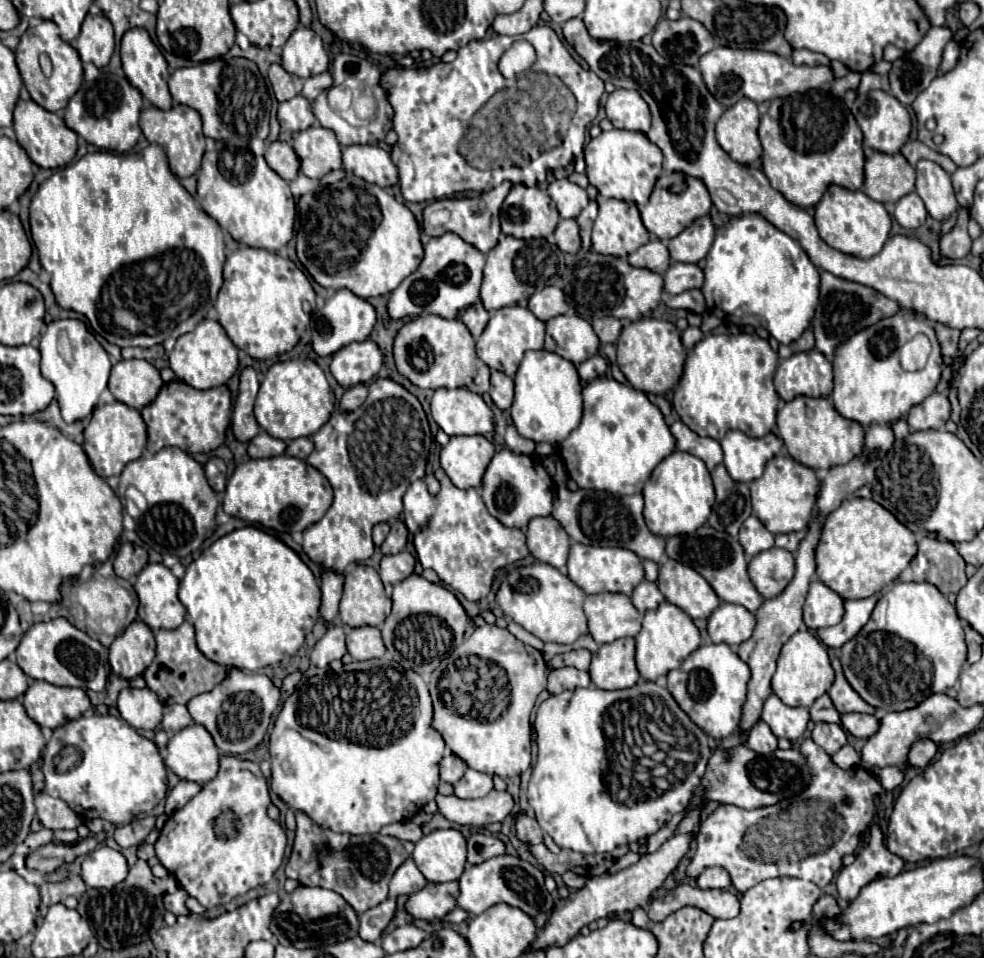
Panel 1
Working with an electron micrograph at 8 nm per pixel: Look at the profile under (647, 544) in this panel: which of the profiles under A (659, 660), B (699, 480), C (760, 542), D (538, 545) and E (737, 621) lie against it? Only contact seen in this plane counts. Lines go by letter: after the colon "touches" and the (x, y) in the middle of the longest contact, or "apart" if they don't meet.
A: apart
B: touches (645, 520)
C: apart
D: touches (562, 527)
E: apart

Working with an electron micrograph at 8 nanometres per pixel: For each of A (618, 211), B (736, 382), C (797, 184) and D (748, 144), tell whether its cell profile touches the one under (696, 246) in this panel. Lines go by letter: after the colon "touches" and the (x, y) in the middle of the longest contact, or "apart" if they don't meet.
A: apart
B: apart
C: apart
D: apart

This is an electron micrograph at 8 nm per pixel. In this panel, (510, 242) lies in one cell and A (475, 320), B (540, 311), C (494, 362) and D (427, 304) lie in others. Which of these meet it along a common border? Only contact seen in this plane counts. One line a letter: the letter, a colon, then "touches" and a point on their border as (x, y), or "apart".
A: touches (484, 307)
B: touches (541, 289)
C: touches (507, 306)
D: touches (479, 293)

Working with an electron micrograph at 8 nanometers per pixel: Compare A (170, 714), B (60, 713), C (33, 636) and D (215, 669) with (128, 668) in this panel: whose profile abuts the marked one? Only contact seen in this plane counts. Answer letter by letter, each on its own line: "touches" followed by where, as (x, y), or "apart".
A: apart
B: apart
C: touches (107, 661)
D: touches (154, 653)

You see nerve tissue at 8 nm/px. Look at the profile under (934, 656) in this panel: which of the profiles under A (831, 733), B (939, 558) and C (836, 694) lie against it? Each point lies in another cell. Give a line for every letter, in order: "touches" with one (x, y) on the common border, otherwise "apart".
A: apart
B: touches (929, 583)
C: touches (853, 687)

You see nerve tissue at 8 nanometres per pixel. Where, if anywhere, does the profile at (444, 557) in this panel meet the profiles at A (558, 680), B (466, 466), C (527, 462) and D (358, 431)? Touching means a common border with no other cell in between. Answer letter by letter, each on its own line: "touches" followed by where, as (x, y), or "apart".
A: apart
B: touches (453, 483)
C: touches (493, 515)
D: touches (405, 492)

